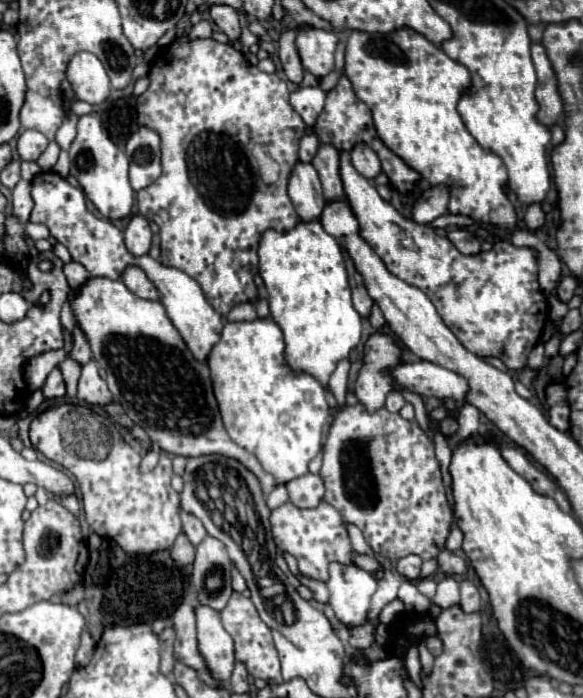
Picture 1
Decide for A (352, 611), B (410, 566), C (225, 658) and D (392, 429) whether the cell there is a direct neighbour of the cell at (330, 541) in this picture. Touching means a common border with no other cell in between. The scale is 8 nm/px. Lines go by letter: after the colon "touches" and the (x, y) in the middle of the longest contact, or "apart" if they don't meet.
A: touches (337, 563)
B: apart
C: apart
D: touches (335, 509)

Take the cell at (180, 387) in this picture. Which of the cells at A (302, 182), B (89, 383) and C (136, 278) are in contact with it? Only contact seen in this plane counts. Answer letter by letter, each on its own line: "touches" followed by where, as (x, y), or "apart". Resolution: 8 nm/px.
A: apart
B: touches (109, 390)
C: touches (135, 294)

